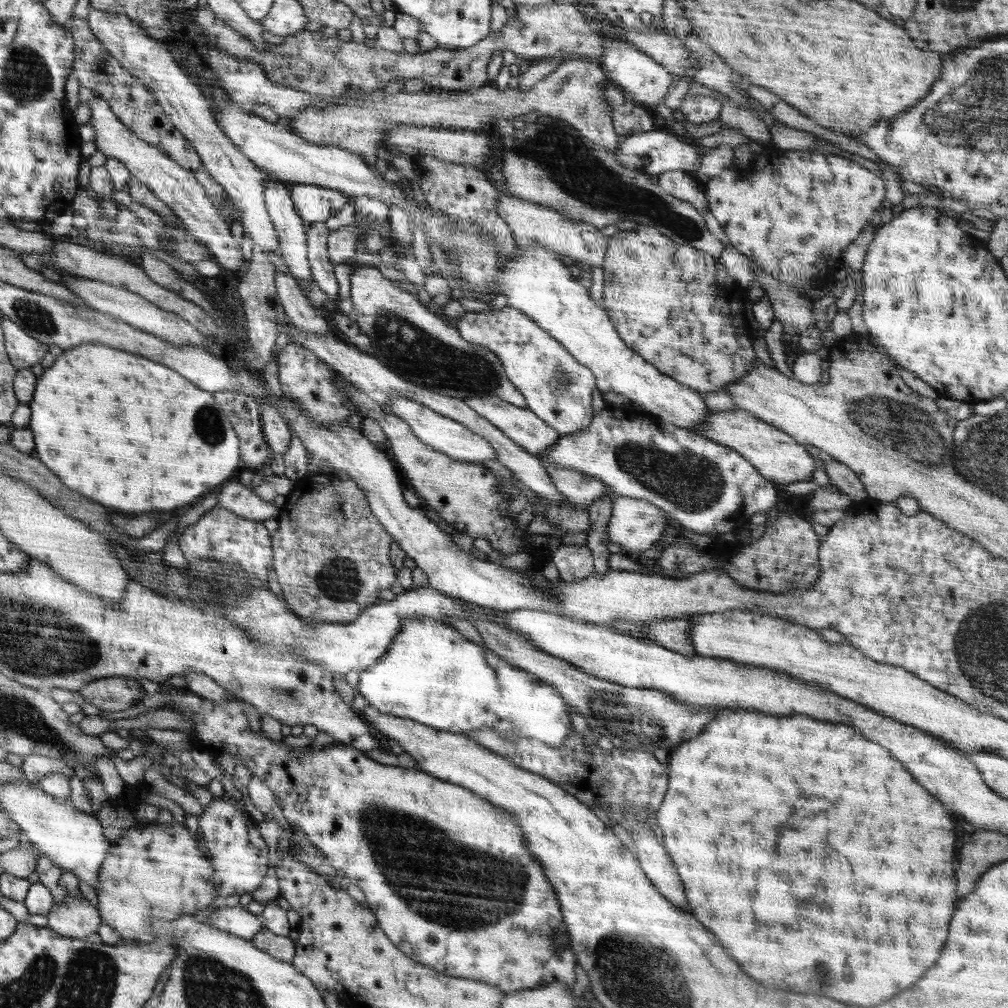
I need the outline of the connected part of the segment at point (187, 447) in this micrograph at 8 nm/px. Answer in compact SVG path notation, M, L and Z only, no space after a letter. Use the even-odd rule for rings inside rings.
M90 343L78 346L78 350L68 350L56 358L56 362L44 370L44 374L38 378L36 388L34 388L34 396L30 407L30 424L29 428L34 434L35 453L38 458L45 463L50 470L54 470L54 474L58 474L58 478L62 478L62 482L66 482L66 486L70 486L72 490L78 490L80 494L86 494L88 498L94 498L94 502L102 502L104 506L112 506L124 512L148 512L148 510L168 510L166 514L170 514L170 510L174 513L174 508L184 506L188 502L192 502L196 496L224 484L238 468L240 460L238 460L238 437L230 426L230 421L220 406L214 401L213 392L201 390L196 387L188 379L182 378L178 372L166 368L164 364L152 362L148 358L142 358L138 354L130 354L124 350L116 350L110 346L102 346L98 343Z

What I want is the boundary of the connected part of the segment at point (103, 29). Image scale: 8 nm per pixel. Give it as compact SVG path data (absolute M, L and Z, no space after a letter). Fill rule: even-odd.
M90 6L87 22L106 50L153 93L156 102L164 108L174 126L189 139L201 155L205 170L228 191L231 204L242 210L241 223L244 232L249 236L248 239L262 251L271 250L276 256L282 256L277 231L274 230L265 204L265 186L271 181L270 176L255 163L250 162L237 143L218 126L216 116L211 110L212 105L206 101L199 85L178 65L168 46L151 37L141 24L134 22L126 14L96 10Z

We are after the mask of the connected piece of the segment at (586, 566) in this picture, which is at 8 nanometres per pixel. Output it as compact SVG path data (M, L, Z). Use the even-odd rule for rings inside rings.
M561 545L551 552L561 580L574 582L590 576L594 571L593 554L587 545Z

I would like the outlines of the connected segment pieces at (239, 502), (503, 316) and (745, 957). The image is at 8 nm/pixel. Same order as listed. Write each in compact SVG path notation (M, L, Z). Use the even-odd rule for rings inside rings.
M237 480L226 483L226 486L222 487L222 490L218 493L216 506L226 508L226 510L243 518L256 521L266 521L270 518L277 519L277 515L280 513L275 504L264 502L262 498L256 496Z
M506 306L499 311L466 312L459 319L457 329L468 342L485 346L498 356L506 378L524 394L526 408L560 435L582 432L592 422L592 393L597 388L594 374L536 321Z
M724 710L718 714L700 736L684 742L668 762L668 792L666 798L656 814L656 822L664 834L663 849L668 851L670 859L674 860L680 880L686 888L686 898L691 912L710 932L714 932L726 952L762 986L774 988L804 988L808 992L822 992L822 986L830 986L830 998L858 1004L858 1006L878 1006L878 1002L886 1002L894 994L910 988L922 974L936 964L940 958L940 950L948 936L948 924L954 912L954 892L956 892L956 878L954 878L954 846L956 834L954 824L942 804L932 796L924 794L924 788L914 782L910 774L906 774L904 766L890 756L890 752L864 736L858 734L858 729L847 724L820 722L808 716L770 716L762 712L738 712ZM760 870L770 870L772 874L780 876L790 884L790 894L794 910L802 916L808 928L794 928L794 934L780 934L780 926L762 926L752 910L752 900L756 894L756 878Z

